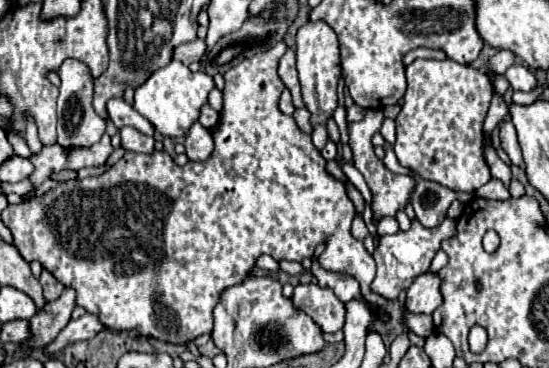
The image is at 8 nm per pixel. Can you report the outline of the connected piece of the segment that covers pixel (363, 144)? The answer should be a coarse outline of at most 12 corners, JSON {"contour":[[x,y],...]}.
{"contour":[[370,110],[348,122],[354,166],[374,194],[374,220],[410,200],[414,180],[388,172],[372,136],[384,120]]}

